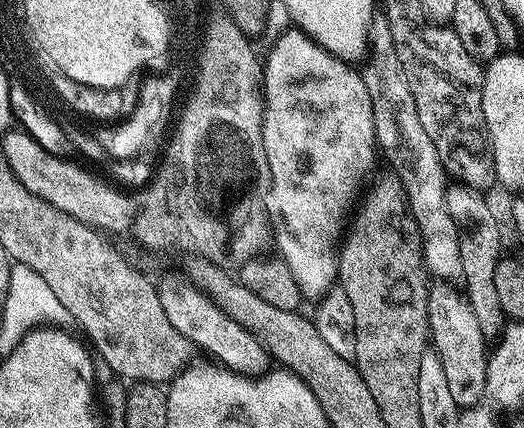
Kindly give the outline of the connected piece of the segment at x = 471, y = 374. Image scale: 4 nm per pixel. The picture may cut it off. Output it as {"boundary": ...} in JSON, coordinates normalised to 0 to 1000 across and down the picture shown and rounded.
{"boundary":[[[832,657],[817,675],[815,699],[823,769],[819,799],[826,825],[842,841],[842,860],[849,860],[849,890],[857,897],[857,916],[878,953],[905,953],[924,937],[929,921],[933,808],[918,776],[918,757],[910,757],[903,720],[895,720],[889,685],[859,657]]]}

